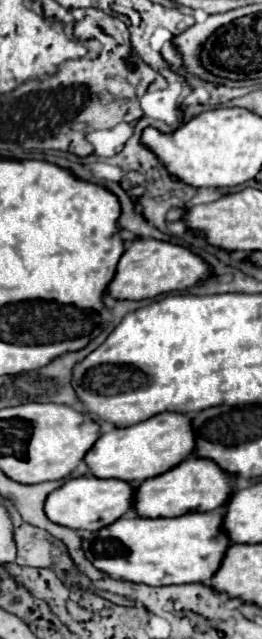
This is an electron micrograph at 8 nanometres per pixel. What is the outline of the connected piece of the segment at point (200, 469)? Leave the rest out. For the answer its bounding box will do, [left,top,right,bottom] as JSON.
[134,457,232,517]

